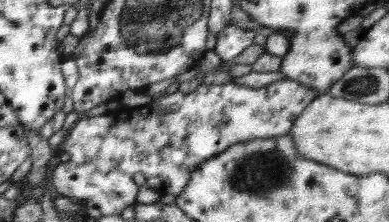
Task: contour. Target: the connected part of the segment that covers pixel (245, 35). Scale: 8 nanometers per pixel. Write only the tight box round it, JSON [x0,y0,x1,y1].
[213,24,256,62]

